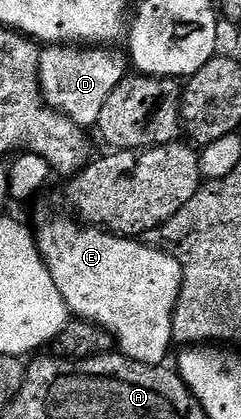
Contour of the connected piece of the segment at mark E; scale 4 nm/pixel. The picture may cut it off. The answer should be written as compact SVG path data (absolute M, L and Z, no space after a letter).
M53 216L35 228L39 254L47 270L51 270L51 278L55 278L55 286L59 286L59 292L63 294L70 313L76 319L88 320L111 333L120 355L130 356L144 364L164 365L169 347L175 344L173 315L183 282L181 263L170 252L140 239L117 236L114 232L82 226L76 219L73 220L65 216Z

